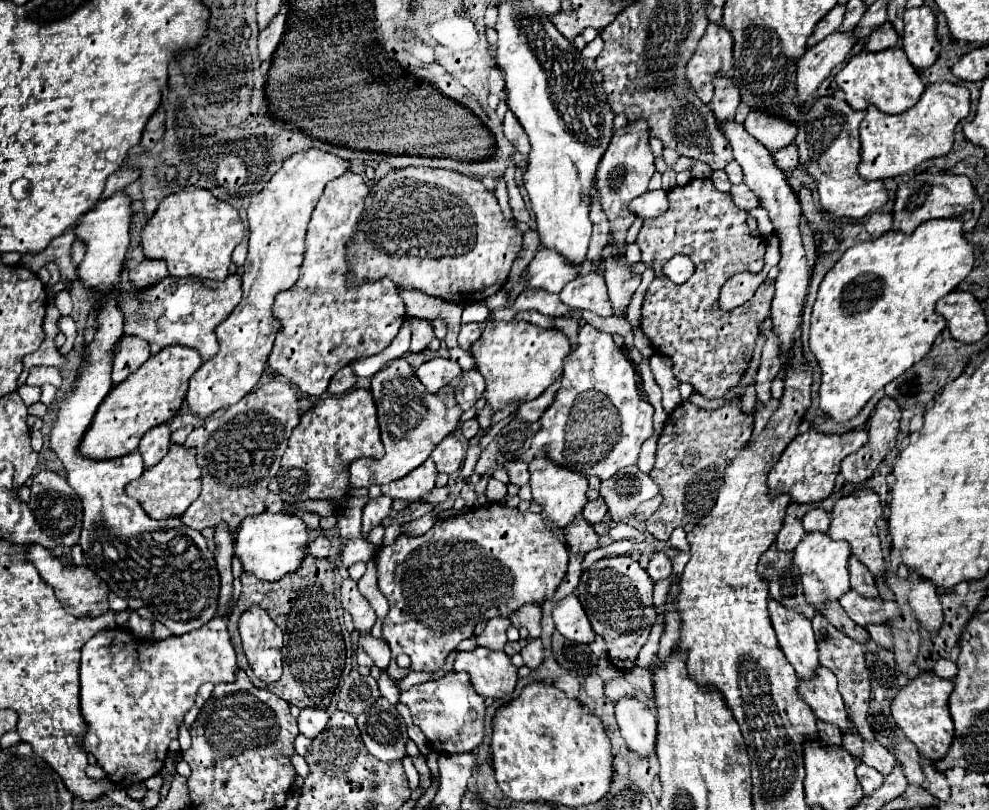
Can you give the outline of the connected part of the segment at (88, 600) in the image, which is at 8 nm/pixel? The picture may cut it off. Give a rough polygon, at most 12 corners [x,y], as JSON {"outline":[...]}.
{"outline":[[40,544],[26,560],[74,616],[108,612],[108,586]]}

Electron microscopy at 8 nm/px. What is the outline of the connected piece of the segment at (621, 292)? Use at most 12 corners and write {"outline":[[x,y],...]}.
{"outline":[[606,260],[604,272],[616,316],[626,316],[638,274],[626,262]]}

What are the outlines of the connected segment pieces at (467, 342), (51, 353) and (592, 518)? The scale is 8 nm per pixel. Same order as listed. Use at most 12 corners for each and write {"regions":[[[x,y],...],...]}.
{"regions":[[[462,324],[458,344],[468,350],[480,338],[478,324]],[[46,322],[46,338],[34,354],[26,354],[24,368],[64,368],[66,356],[54,346],[56,322]],[[602,498],[588,502],[582,516],[588,524],[598,524],[606,516]]]}

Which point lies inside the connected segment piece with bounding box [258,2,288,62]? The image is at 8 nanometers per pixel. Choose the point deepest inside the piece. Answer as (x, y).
(268, 40)

